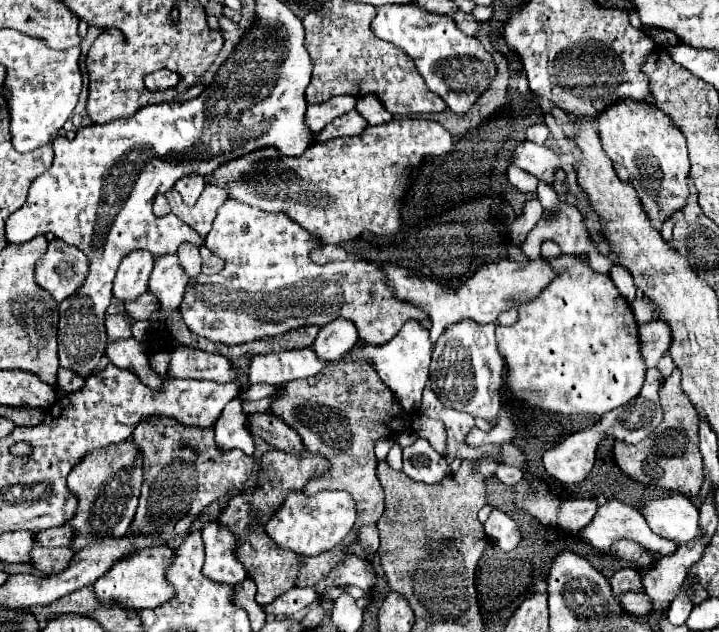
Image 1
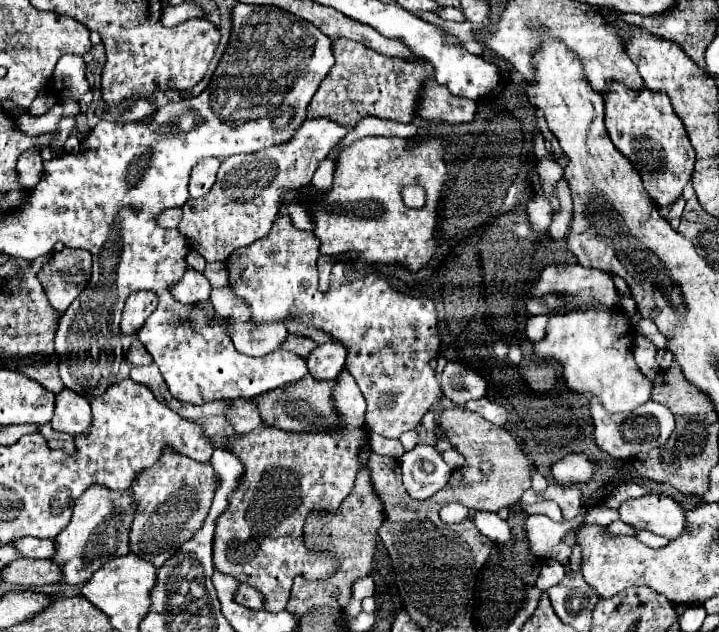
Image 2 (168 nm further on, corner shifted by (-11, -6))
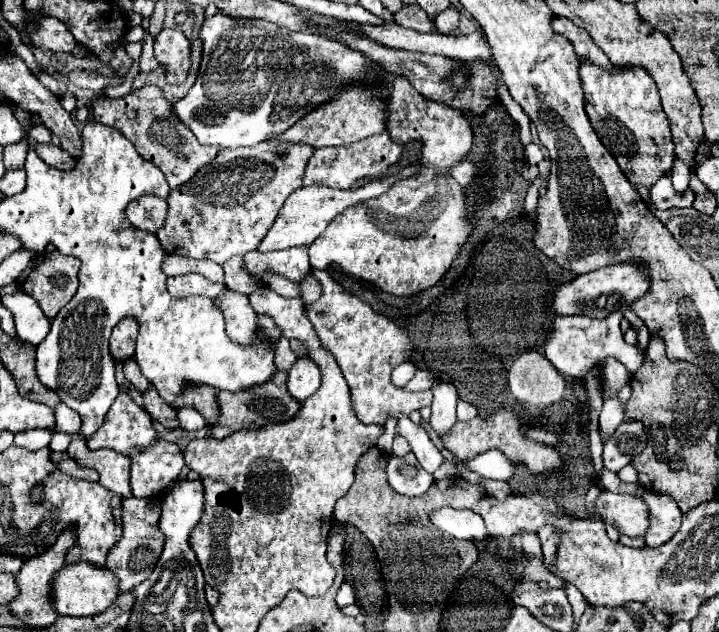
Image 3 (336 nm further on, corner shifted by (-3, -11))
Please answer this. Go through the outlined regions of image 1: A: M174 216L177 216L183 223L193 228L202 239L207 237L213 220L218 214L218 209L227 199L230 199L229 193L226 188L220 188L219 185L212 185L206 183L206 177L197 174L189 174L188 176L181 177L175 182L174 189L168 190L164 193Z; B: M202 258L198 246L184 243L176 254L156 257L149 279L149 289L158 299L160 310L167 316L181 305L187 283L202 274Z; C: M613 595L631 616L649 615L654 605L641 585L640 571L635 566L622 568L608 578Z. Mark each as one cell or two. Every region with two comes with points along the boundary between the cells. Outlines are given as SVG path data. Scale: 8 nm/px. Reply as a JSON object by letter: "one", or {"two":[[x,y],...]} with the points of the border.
{"A":{"two":[[206,183],[196,202],[191,206],[187,205],[180,198],[180,195],[174,188]]},"B":{"two":[[176,254],[180,266],[189,279]]},"C":{"two":[[643,592],[627,590],[619,597]]}}

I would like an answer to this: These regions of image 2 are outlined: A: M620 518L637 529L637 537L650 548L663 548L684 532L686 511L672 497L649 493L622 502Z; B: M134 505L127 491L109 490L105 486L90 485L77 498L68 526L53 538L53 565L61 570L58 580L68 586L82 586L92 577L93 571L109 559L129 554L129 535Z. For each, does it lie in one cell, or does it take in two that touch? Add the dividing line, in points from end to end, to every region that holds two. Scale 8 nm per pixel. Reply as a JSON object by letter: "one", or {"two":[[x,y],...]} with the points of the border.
{"A":{"two":[[637,530],[647,529],[663,535],[669,540]]},"B":"one"}

